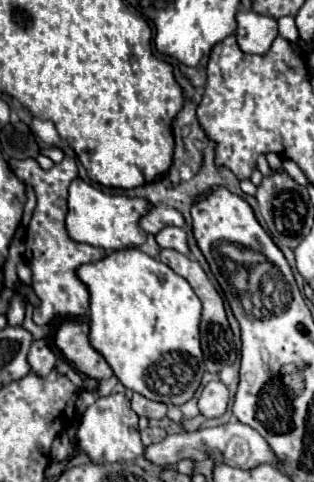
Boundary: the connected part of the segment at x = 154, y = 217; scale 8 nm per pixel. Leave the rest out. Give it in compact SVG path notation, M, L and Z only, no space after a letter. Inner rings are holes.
M168 205L150 207L148 213L140 217L140 229L152 235L168 225L176 225L176 227L184 225L184 217L174 207L168 207Z

